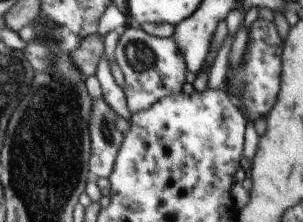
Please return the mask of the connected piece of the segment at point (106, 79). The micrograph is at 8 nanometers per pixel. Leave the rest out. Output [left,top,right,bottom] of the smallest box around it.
[95,52,132,126]

